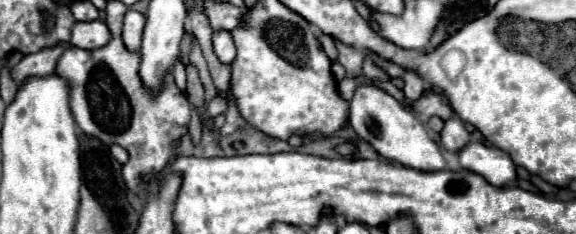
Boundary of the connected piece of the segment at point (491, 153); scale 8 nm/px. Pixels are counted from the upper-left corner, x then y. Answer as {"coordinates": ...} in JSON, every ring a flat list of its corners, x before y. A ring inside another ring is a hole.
{"coordinates":[[470,142,464,150,458,152,458,158,462,168,484,176,492,186,502,188,510,182,516,182,516,166,504,150,480,142]]}

